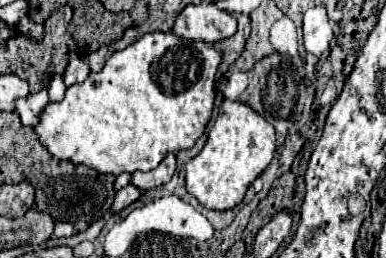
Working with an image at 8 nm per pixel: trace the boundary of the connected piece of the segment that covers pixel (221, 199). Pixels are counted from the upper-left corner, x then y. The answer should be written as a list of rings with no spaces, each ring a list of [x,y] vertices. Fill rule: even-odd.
[[[228,100],[220,104],[214,126],[208,132],[206,146],[186,164],[186,190],[210,210],[228,210],[242,202],[248,186],[270,164],[276,150],[274,126],[248,104]]]

